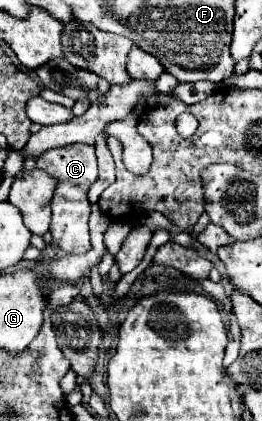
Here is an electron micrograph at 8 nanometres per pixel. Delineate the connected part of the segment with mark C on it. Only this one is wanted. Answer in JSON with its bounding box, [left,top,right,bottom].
[36,144,98,254]

